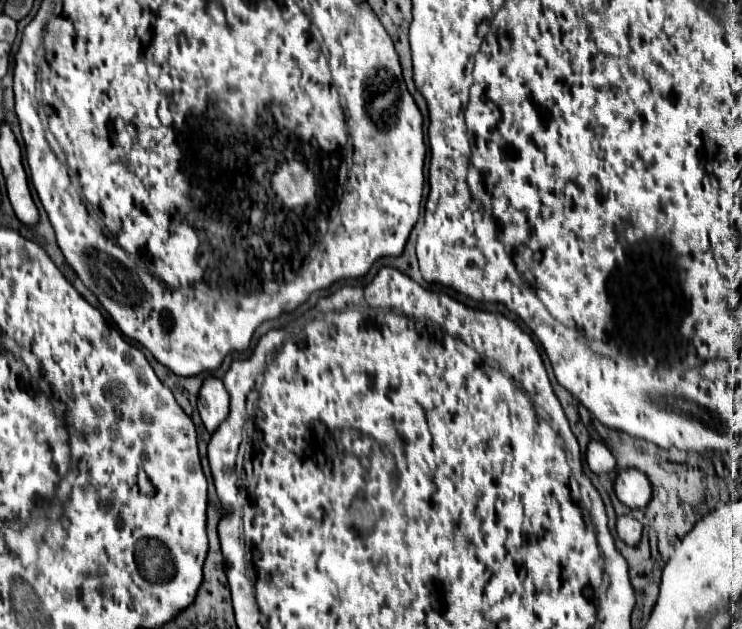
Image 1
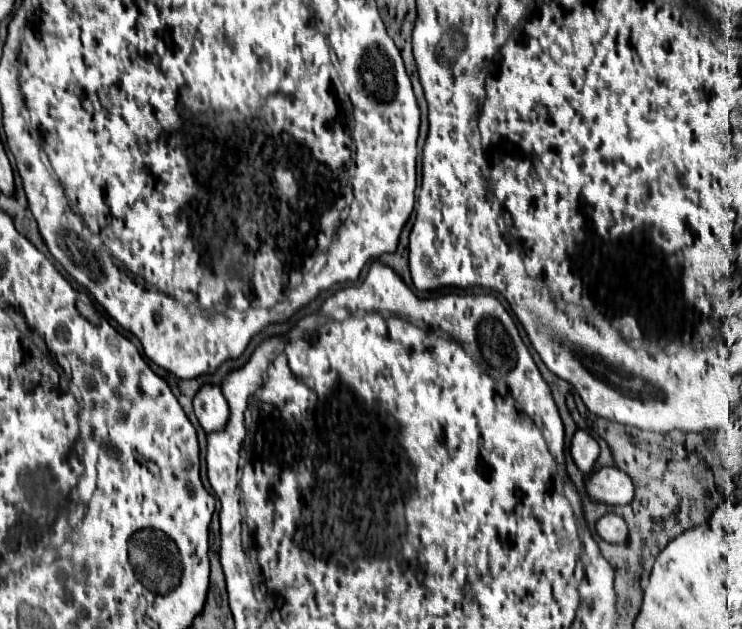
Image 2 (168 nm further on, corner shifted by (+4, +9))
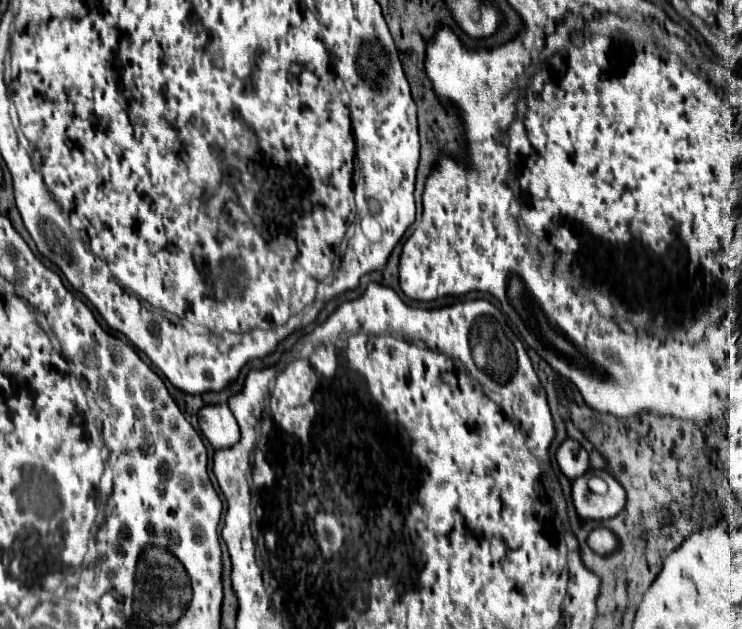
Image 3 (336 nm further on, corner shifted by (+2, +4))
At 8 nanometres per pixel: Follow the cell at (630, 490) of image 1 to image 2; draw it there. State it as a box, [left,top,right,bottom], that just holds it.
[586,468,634,504]

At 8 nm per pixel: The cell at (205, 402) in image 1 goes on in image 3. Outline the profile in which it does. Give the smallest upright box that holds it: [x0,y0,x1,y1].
[198,403,240,449]

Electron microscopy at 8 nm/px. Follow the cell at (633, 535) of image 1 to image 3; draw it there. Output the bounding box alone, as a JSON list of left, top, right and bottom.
[586,527,618,555]

